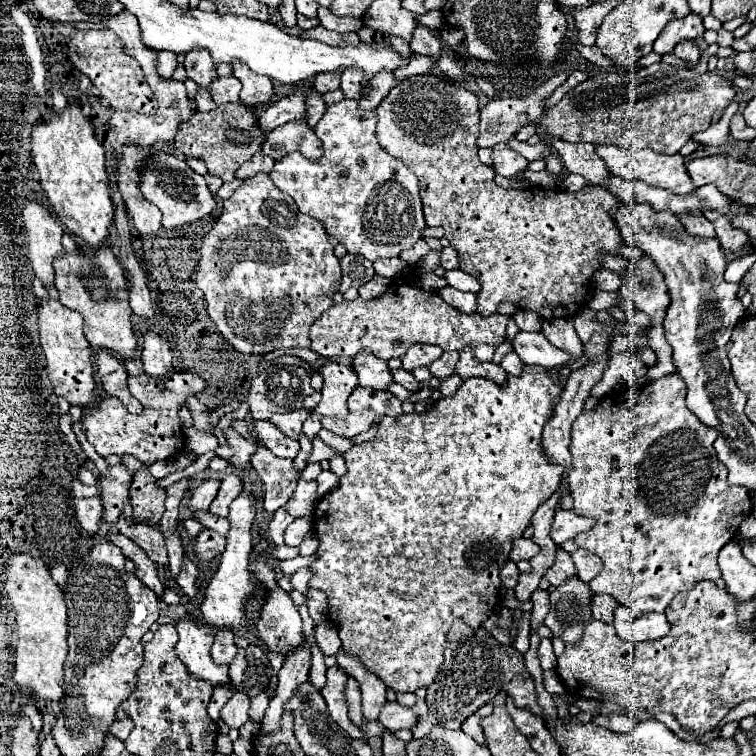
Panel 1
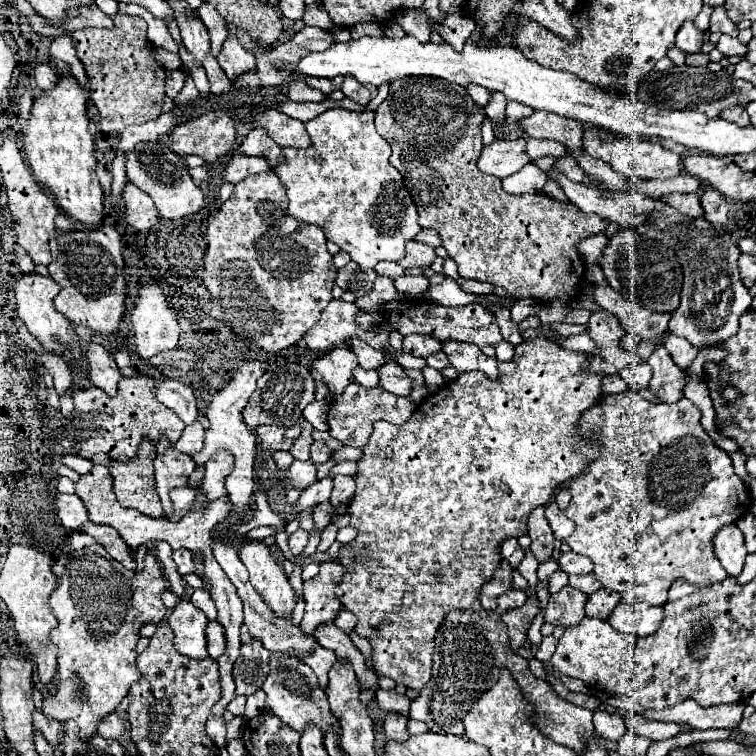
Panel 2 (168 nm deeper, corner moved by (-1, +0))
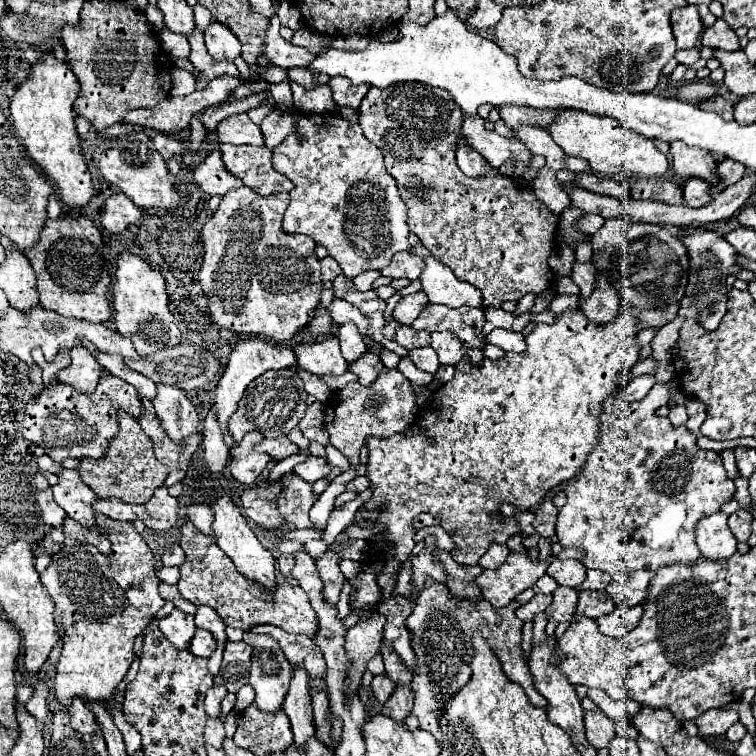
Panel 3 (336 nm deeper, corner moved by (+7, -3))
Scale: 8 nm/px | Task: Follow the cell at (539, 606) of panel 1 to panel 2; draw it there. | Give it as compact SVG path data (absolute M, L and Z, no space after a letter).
M550 557L546 563L540 563L540 567L538 567L538 579L546 585L548 577L550 577L556 569L558 569L558 563L556 563L556 559L554 559L554 557Z

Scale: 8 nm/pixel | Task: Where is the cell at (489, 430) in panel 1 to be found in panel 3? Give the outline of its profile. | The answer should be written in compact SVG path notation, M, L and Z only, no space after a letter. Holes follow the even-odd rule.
M622 304L618 316L612 320L612 324L606 324L606 326L596 326L596 324L590 324L586 320L586 316L580 312L580 310L566 310L564 314L560 314L556 318L554 324L536 324L536 328L526 336L526 344L528 348L522 352L522 354L514 354L514 352L506 352L504 358L500 360L482 360L482 364L476 368L472 366L466 358L460 360L456 364L456 374L450 382L438 386L430 396L428 400L420 406L418 410L418 418L416 422L410 426L410 432L398 432L394 436L388 436L388 438L378 438L378 436L368 436L366 440L366 446L368 446L368 470L366 470L366 476L370 478L370 490L372 490L372 498L356 512L354 516L354 524L360 526L360 528L376 528L376 526L386 526L382 532L374 534L372 536L372 544L376 544L376 548L372 548L372 560L380 562L382 564L382 572L378 574L376 582L380 586L380 594L382 598L378 600L378 604L374 604L372 608L352 608L354 614L358 616L364 616L364 614L384 614L386 616L386 626L384 626L384 644L390 644L394 648L394 652L400 656L402 664L416 672L416 652L412 648L412 632L406 628L406 620L410 616L410 612L414 610L414 598L410 596L394 596L394 586L396 586L396 578L398 578L398 572L404 564L404 560L408 560L412 548L416 546L414 542L414 536L416 536L416 528L414 528L414 520L418 514L432 514L434 518L440 520L440 526L452 536L456 548L450 550L450 556L462 564L462 566L476 566L478 560L482 558L482 554L490 548L492 542L506 542L508 538L520 534L520 524L514 520L514 518L508 518L500 512L500 506L502 504L512 504L516 510L532 510L534 504L540 504L540 500L546 496L548 490L552 490L554 486L562 484L562 482L568 482L572 480L580 470L582 466L586 464L590 452L594 450L594 444L598 444L598 434L600 434L600 412L602 412L602 402L616 390L620 390L626 382L628 382L628 372L630 368L638 362L638 352L640 352L640 346L636 344L636 334L638 334L638 328L636 328L636 320L634 320L634 310L632 306L626 306ZM364 510L370 510L370 512L378 512L376 520L366 520L362 516Z

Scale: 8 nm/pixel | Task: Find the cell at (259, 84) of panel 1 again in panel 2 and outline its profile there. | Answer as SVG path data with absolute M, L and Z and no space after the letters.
M228 37L218 55L218 63L226 71L230 81L236 81L242 73L254 69L254 61L256 61L256 57L244 49L244 45L238 41L238 37Z

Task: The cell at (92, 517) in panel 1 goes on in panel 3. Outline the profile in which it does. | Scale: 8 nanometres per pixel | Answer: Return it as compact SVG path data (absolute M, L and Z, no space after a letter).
M52 490L36 492L36 502L40 504L40 514L42 514L44 522L50 524L52 528L62 528L64 518L66 518L66 512L64 512L64 508L60 508L60 506L56 504L56 500L52 498Z

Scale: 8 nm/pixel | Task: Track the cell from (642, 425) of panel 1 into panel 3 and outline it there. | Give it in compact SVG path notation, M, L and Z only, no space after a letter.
M656 382L644 400L626 402L618 394L612 394L602 404L600 442L588 456L588 462L580 474L568 482L568 502L558 510L556 536L560 546L576 546L584 552L580 560L586 568L596 568L610 574L606 592L616 606L636 606L648 596L650 580L658 568L670 564L696 564L700 552L696 552L694 528L696 524L722 510L734 496L734 482L728 480L722 456L718 452L702 450L696 444L696 436L686 426L672 426L668 416L658 416L654 410L670 400L666 383Z

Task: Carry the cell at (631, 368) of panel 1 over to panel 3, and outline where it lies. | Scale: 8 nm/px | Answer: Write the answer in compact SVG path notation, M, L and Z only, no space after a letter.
M642 374L638 378L630 378L628 384L624 384L624 388L620 390L620 396L626 400L626 402L634 402L634 400L642 400L648 390L654 386L656 378L652 374Z

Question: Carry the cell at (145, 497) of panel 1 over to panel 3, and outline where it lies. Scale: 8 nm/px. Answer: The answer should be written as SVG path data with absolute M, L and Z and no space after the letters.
M118 412L118 422L120 422L120 432L112 438L106 450L106 456L98 460L84 458L78 472L82 480L94 492L98 492L98 498L104 498L104 500L116 498L126 504L146 504L146 500L154 494L154 490L164 484L168 470L164 464L156 460L152 442L134 416L130 416L128 412Z

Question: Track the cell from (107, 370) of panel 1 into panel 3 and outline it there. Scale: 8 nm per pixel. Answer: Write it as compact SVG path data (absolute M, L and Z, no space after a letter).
M76 346L70 352L70 356L72 356L72 364L58 372L58 380L74 386L78 392L92 394L102 376L102 366L96 362L96 358L84 346Z

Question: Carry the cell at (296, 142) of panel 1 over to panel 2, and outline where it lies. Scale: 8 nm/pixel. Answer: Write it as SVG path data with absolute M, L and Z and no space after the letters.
M266 109L256 115L252 129L262 127L266 129L268 137L278 147L306 147L310 145L310 139L306 137L306 125L298 119L292 119L276 109Z

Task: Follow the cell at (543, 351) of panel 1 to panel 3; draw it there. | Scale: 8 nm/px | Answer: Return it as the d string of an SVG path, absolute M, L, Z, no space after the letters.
M432 256L424 258L424 262L426 268L420 274L420 282L422 282L422 290L426 292L432 304L442 304L450 308L460 308L470 304L484 310L482 292L478 292L478 288L458 280L450 268L440 264Z

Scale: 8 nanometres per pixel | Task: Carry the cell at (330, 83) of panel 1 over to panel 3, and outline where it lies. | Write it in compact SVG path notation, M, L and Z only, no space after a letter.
M292 68L292 70L288 70L288 76L290 76L292 82L296 82L296 84L308 88L308 90L318 86L316 76L314 76L310 70L306 70L306 68Z

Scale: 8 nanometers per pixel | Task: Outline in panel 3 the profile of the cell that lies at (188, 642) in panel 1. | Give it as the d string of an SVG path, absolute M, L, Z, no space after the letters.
M174 608L166 618L160 618L158 620L158 628L164 632L164 636L170 640L170 644L174 648L178 648L178 650L188 648L194 632L196 632L194 616L192 614L184 614L178 608Z

